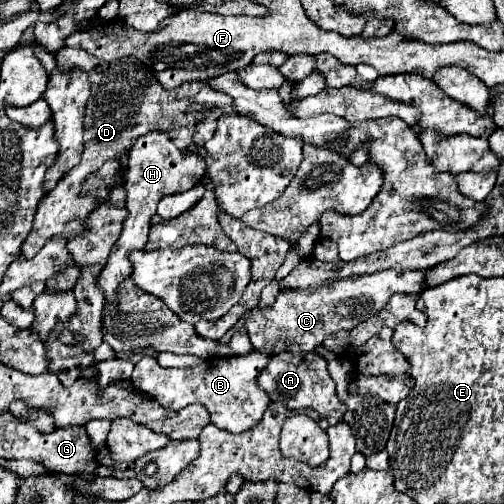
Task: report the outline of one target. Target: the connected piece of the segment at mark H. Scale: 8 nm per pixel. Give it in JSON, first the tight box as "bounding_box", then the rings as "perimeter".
{"bounding_box":[98,131,206,299],"perimeter":[[[150,131],[134,143],[134,147],[128,153],[126,173],[124,173],[128,217],[124,223],[122,235],[118,237],[118,243],[114,243],[114,251],[110,251],[110,259],[98,279],[98,285],[104,289],[106,299],[116,299],[116,287],[126,277],[130,277],[132,263],[128,259],[128,251],[142,249],[146,245],[150,217],[156,213],[158,201],[164,195],[176,195],[176,193],[184,193],[192,189],[194,185],[198,185],[198,181],[202,181],[204,171],[206,171],[206,161],[198,157],[196,153],[180,151],[164,131]]]}

